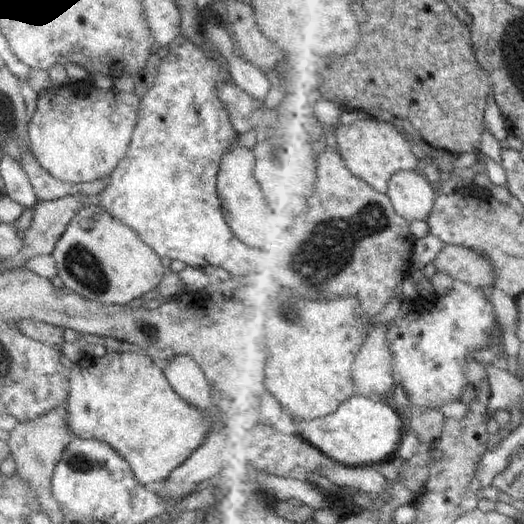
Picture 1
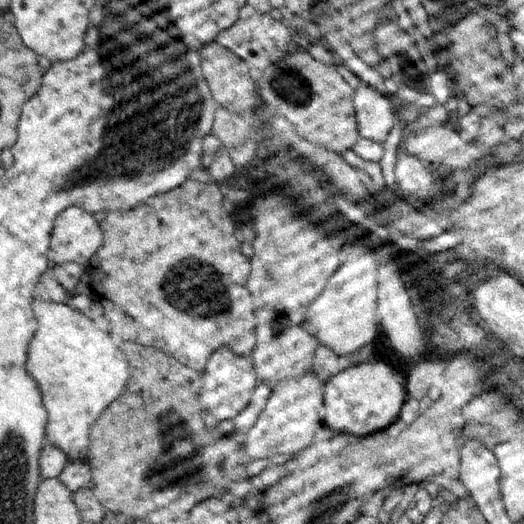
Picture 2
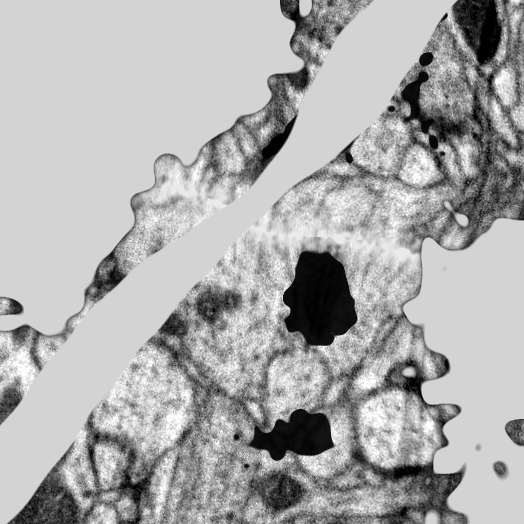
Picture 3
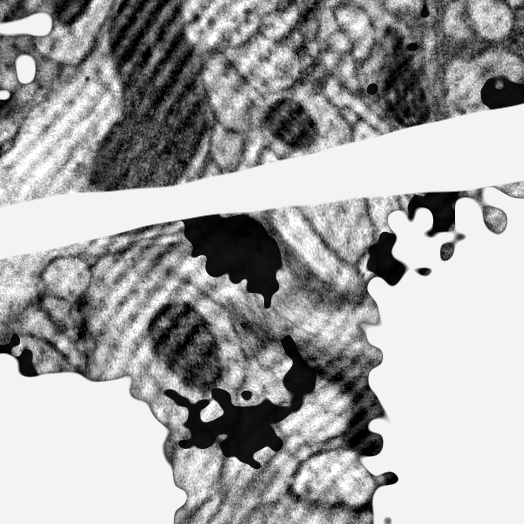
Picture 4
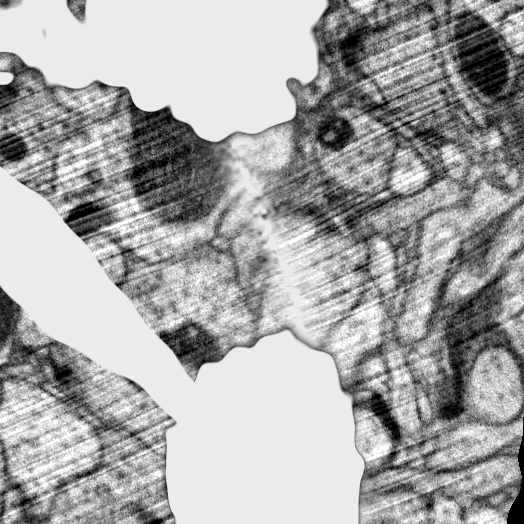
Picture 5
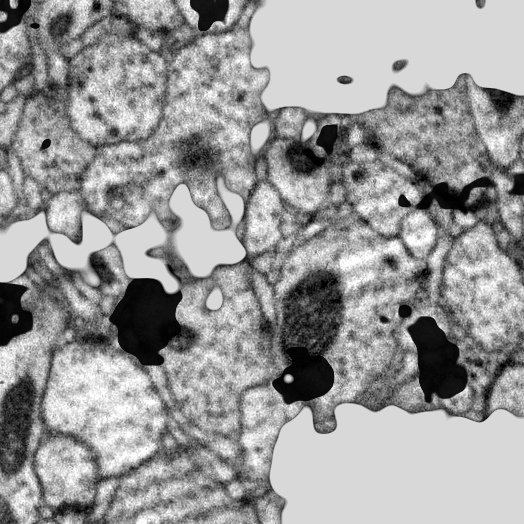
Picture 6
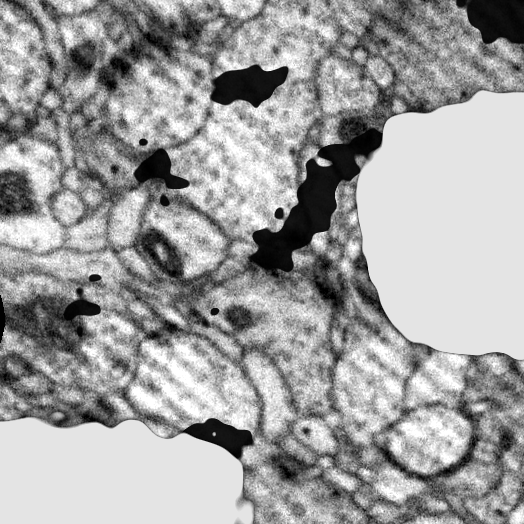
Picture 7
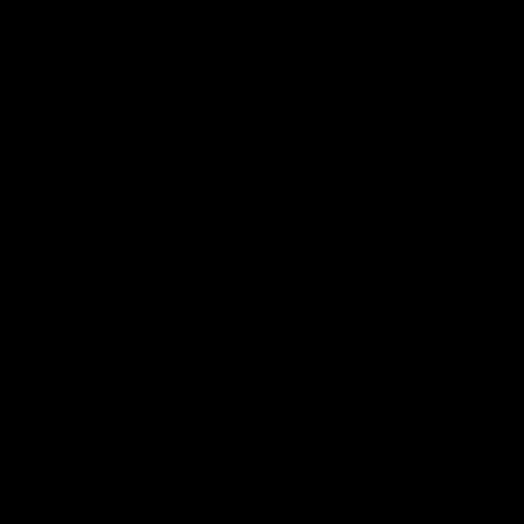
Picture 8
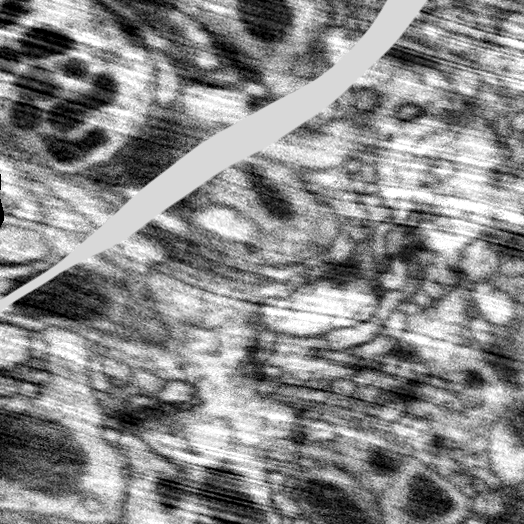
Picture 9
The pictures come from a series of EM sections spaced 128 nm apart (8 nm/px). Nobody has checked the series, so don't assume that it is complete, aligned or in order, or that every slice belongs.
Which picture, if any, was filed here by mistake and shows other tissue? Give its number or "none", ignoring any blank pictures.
9

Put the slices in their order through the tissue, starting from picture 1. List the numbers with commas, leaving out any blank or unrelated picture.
1, 7, 6, 3, 5, 2, 4

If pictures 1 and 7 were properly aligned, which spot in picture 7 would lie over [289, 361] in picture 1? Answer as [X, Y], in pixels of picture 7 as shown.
[359, 365]

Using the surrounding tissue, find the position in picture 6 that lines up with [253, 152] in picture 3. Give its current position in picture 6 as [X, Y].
[287, 229]

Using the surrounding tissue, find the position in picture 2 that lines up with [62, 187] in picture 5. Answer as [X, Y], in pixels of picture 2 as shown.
[36, 163]

